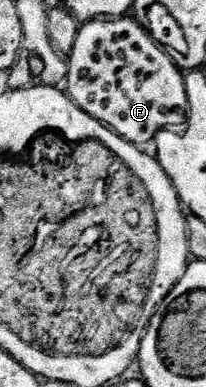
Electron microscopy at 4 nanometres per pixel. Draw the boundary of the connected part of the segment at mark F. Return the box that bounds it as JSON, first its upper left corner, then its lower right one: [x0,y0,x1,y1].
[64,17,188,149]

